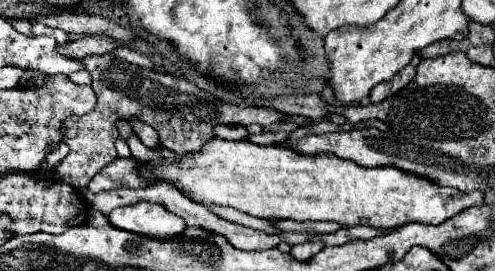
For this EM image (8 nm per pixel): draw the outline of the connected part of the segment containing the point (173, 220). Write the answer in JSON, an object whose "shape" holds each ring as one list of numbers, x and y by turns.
{"shape":[[148,200,116,208,110,212,108,220,120,230,128,230,156,240,174,238,186,230,186,222,180,216,168,212,162,204,154,204]]}

